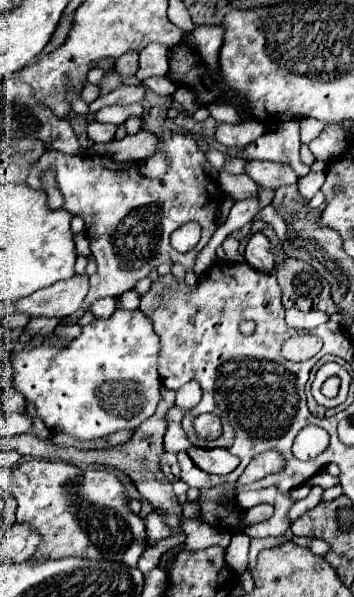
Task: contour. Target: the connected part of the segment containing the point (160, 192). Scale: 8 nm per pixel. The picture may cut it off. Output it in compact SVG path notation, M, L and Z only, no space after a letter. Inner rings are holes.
M165 131L163 135L159 135L159 145L157 151L163 151L169 159L171 159L171 167L169 171L161 177L161 179L149 179L139 171L137 163L119 163L113 161L111 157L99 157L99 155L87 155L87 157L79 157L79 155L67 155L61 151L45 151L31 167L29 167L29 175L25 185L35 189L35 191L45 191L43 187L43 175L47 171L55 173L57 179L57 187L65 197L65 209L81 215L87 223L87 237L91 239L91 251L97 259L97 273L91 275L91 289L89 295L85 297L85 303L81 307L81 311L77 311L71 317L65 317L63 323L71 325L75 323L85 311L89 311L89 305L99 299L99 297L119 297L123 291L133 289L135 281L143 279L149 275L151 269L159 267L165 261L179 261L185 265L185 269L191 269L195 263L197 253L207 245L207 241L211 239L211 235L217 229L217 215L219 215L219 207L223 205L223 193L219 187L207 187L207 175L203 171L203 163L207 161L205 153L199 151L196 140L189 135L177 135L177 133L169 133ZM189 221L197 221L201 223L201 241L197 243L195 249L187 251L187 253L179 253L171 247L169 237L171 233L189 223Z

